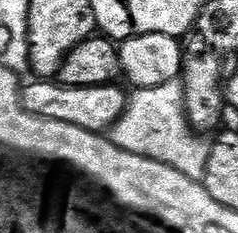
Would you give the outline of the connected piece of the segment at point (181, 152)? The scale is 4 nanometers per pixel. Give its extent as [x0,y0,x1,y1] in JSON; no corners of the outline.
[113,81,210,180]

